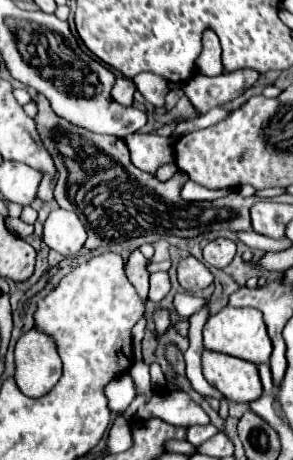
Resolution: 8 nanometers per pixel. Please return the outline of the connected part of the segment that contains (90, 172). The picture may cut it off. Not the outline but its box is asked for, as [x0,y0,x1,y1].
[32,94,258,248]

